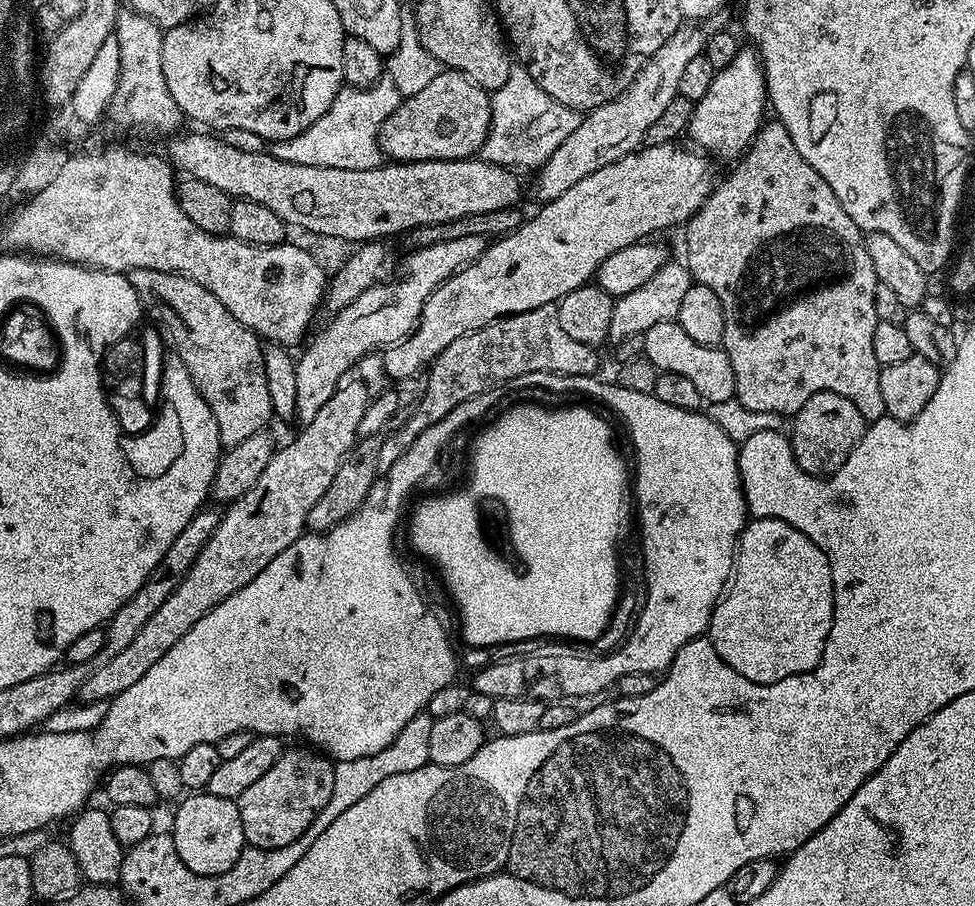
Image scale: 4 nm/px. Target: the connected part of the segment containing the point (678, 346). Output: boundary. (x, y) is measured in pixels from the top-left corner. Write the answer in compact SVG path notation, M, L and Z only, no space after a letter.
M675 320L657 322L644 332L643 338L643 359L653 364L657 373L673 372L684 375L698 389L701 401L708 404L726 402L735 397L734 366L730 364L730 358L723 347L711 348L702 346L702 342L694 342L694 338L690 338L690 334L686 334L686 330L682 330L682 326Z

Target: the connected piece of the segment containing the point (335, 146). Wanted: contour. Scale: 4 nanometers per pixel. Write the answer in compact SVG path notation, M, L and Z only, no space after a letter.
M383 76L369 88L341 87L325 114L294 138L275 141L272 156L298 165L331 166L334 169L366 170L379 167L383 153L377 142L379 128L401 102L401 94L390 77Z

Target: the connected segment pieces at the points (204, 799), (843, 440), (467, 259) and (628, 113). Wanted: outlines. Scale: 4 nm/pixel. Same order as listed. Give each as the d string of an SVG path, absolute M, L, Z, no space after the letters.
M200 790L195 794L185 795L180 802L172 816L172 828L170 827L170 835L174 842L174 850L178 850L178 858L182 858L182 862L186 862L186 866L190 866L194 874L203 876L226 874L226 870L230 870L230 866L238 862L246 846L242 814L236 801L218 798L206 790Z
M819 392L806 398L806 406L802 406L802 410L798 410L791 417L790 428L791 424L790 439L798 466L802 466L806 474L822 477L837 472L842 462L850 458L850 450L858 446L866 427L866 421L858 406L854 406L850 398L842 398L842 394L833 392Z
M482 236L450 238L448 241L440 241L437 244L417 247L405 260L402 260L404 276L398 277L399 275L397 275L387 282L377 282L370 290L358 294L358 298L354 298L354 302L350 302L350 306L346 306L340 312L335 313L331 317L332 321L325 326L324 332L318 333L314 340L309 339L307 341L307 344L309 343L308 349L295 361L297 372L295 419L301 425L308 424L310 418L315 418L318 415L318 410L322 410L322 406L326 406L326 402L330 402L334 390L340 387L342 381L347 377L344 375L363 356L368 356L371 352L376 351L376 353L379 353L381 350L407 338L420 320L422 306L426 302L426 298L430 298L430 294L434 294L434 290L438 290L438 286L442 286L442 282L449 280L454 273L461 272L468 264L473 264L483 254L485 247L486 240Z
M692 22L681 23L680 28L674 30L674 34L670 34L670 38L666 38L666 42L662 42L662 47L659 50L654 50L654 54L648 59L646 66L642 66L642 70L638 70L634 82L630 82L630 86L621 96L592 109L581 119L578 130L574 130L574 134L570 134L570 138L566 138L566 142L562 142L562 146L558 146L558 150L554 150L554 154L550 154L547 162L540 165L535 173L535 176L537 175L536 196L540 202L558 198L558 194L570 190L570 186L574 186L574 182L582 182L582 178L586 178L586 174L594 174L594 170L602 170L602 166L610 166L610 162L618 162L618 158L637 151L644 144L646 130L650 130L650 125L666 111L666 106L670 106L670 102L674 102L674 98L678 94L678 81L684 72L686 62L690 62L690 58L698 58L704 51L704 44L708 40L709 33L703 32L700 28L703 27Z

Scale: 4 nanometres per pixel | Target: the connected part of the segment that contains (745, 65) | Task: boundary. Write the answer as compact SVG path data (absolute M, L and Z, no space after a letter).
M741 47L740 52L734 54L734 62L719 69L714 82L710 82L710 90L706 90L701 100L695 101L687 135L692 136L691 143L699 146L705 153L735 161L748 151L752 139L760 131L760 125L765 123L764 108L766 112L768 107L764 65L751 47Z

